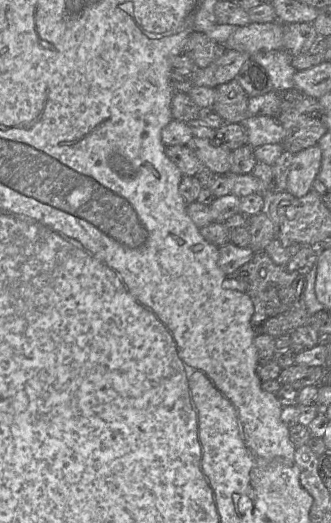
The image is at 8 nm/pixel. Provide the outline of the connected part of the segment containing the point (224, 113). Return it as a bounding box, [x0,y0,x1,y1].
[212,79,249,124]

